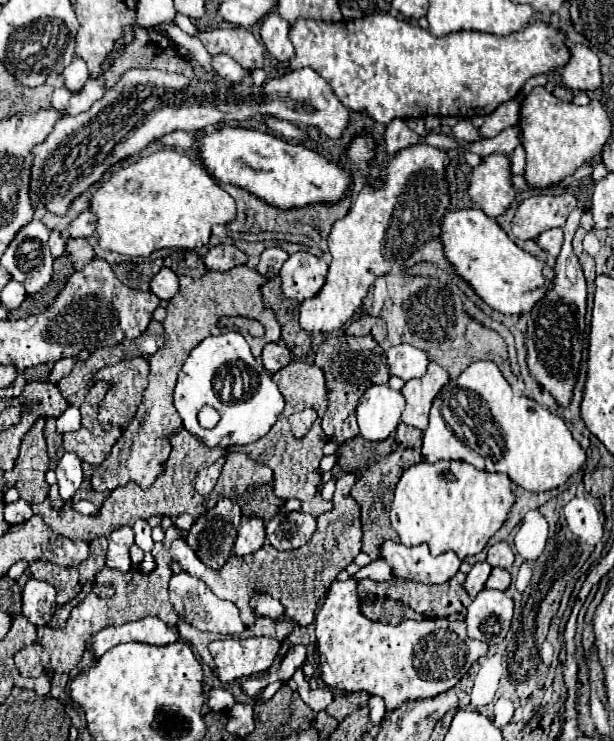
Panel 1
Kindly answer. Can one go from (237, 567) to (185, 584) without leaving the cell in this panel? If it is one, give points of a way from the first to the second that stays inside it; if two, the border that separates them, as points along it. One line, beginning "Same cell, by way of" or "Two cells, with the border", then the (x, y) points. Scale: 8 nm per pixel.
Two cells, with the border (183, 571), (188, 572), (190, 576), (200, 578), (218, 598), (236, 604), (247, 627)

